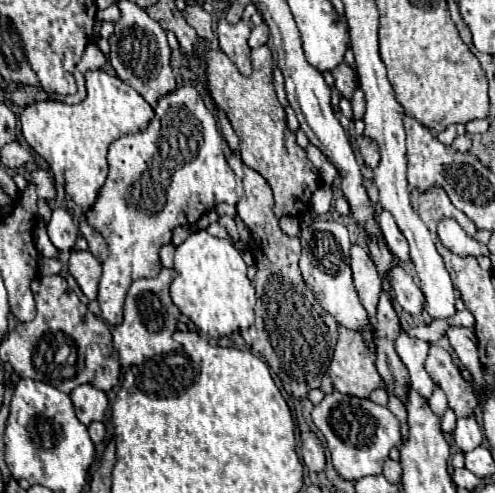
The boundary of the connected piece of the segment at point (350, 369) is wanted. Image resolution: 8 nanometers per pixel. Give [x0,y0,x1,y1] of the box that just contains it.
[328,327,382,397]

